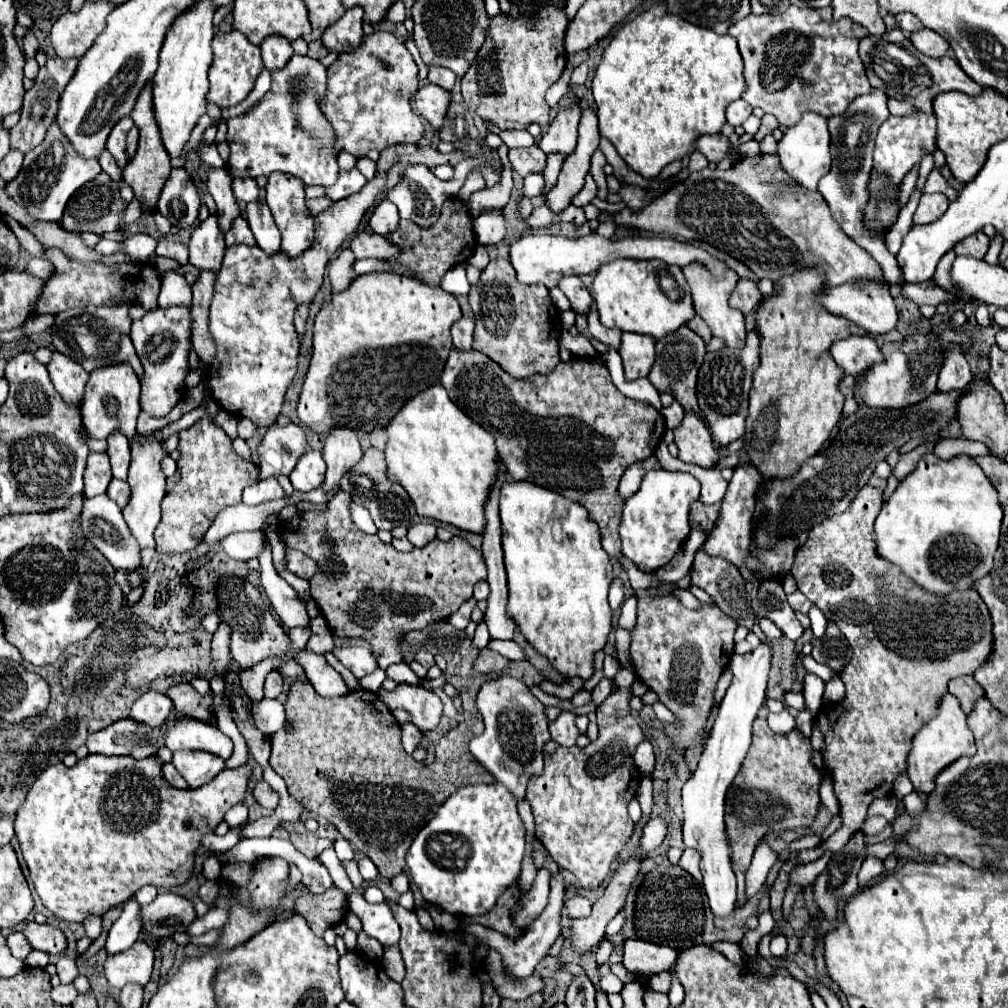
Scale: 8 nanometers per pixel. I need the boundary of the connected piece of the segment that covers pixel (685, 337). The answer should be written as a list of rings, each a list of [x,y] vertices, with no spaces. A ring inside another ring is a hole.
[[[680,327],[680,331],[674,331],[672,335],[666,335],[656,343],[656,363],[648,379],[658,389],[658,393],[670,393],[684,407],[686,413],[694,413],[708,427],[708,421],[704,419],[704,413],[700,411],[696,401],[696,375],[704,355],[706,355],[706,345],[700,339],[700,335],[696,335],[688,327]]]

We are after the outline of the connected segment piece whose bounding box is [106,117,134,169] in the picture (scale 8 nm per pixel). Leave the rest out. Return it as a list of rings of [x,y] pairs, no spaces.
[[[128,117],[128,119],[122,119],[120,123],[116,123],[116,127],[112,129],[108,141],[106,141],[106,149],[112,153],[112,157],[116,159],[118,167],[124,169],[126,163],[128,163],[128,155],[126,155],[126,133],[134,127],[134,121]]]

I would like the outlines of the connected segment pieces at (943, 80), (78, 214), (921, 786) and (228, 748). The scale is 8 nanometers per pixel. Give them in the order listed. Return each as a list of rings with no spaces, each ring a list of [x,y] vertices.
[[[904,35],[904,49],[918,57],[922,61],[922,65],[928,69],[928,75],[932,79],[932,87],[930,87],[930,99],[918,99],[918,109],[924,111],[926,115],[932,115],[932,101],[938,93],[944,93],[944,91],[962,91],[966,95],[980,95],[982,93],[982,87],[978,83],[974,83],[974,79],[970,79],[962,67],[950,59],[950,57],[942,57],[942,59],[932,59],[932,57],[926,57],[922,55],[920,51],[916,51],[912,47],[912,43],[908,41],[908,37]]]
[[[100,173],[96,179],[92,179],[84,187],[80,187],[70,197],[70,201],[68,201],[66,209],[64,209],[64,217],[62,217],[60,225],[66,231],[90,231],[90,233],[102,235],[106,231],[116,231],[118,229],[118,221],[124,215],[124,209],[126,209],[126,205],[120,199],[118,183],[112,181],[106,173]]]
[[[944,695],[940,713],[930,723],[926,723],[924,729],[920,729],[912,741],[912,751],[908,757],[908,777],[916,791],[928,795],[934,791],[934,779],[942,769],[946,769],[952,761],[960,757],[970,757],[974,753],[976,753],[976,745],[966,725],[966,715],[960,709],[958,699],[952,695]]]
[[[182,719],[168,727],[166,733],[166,747],[170,751],[208,751],[224,761],[232,755],[232,741],[216,727],[208,725],[206,721],[196,719]]]

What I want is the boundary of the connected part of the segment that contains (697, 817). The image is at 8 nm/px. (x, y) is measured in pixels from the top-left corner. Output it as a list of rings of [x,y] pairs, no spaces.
[[[762,641],[754,651],[746,655],[732,655],[728,667],[734,675],[732,683],[718,707],[714,727],[706,741],[706,749],[700,757],[700,763],[682,789],[684,845],[702,855],[700,871],[704,877],[704,891],[708,895],[712,913],[720,919],[728,919],[734,913],[736,905],[736,877],[730,865],[730,845],[724,827],[724,799],[732,779],[740,771],[740,765],[750,749],[752,721],[756,719],[756,713],[766,697],[770,665],[772,665],[772,647],[768,641]]]

